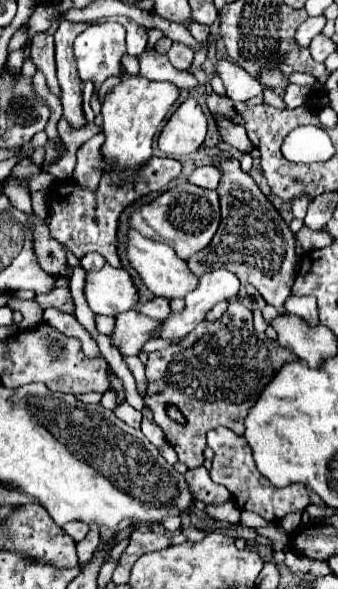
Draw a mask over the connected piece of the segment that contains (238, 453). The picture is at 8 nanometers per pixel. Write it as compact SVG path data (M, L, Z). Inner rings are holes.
M216 427L208 433L208 447L212 447L212 451L216 453L214 461L212 461L210 477L214 483L224 485L232 493L232 497L236 499L236 507L240 511L252 511L268 521L278 521L286 513L306 509L306 505L308 505L306 487L302 483L294 483L294 485L282 487L282 489L272 487L270 481L266 481L266 477L262 477L258 473L256 463L252 459L252 449L246 443L244 435L236 435L234 431L230 431L226 427Z

